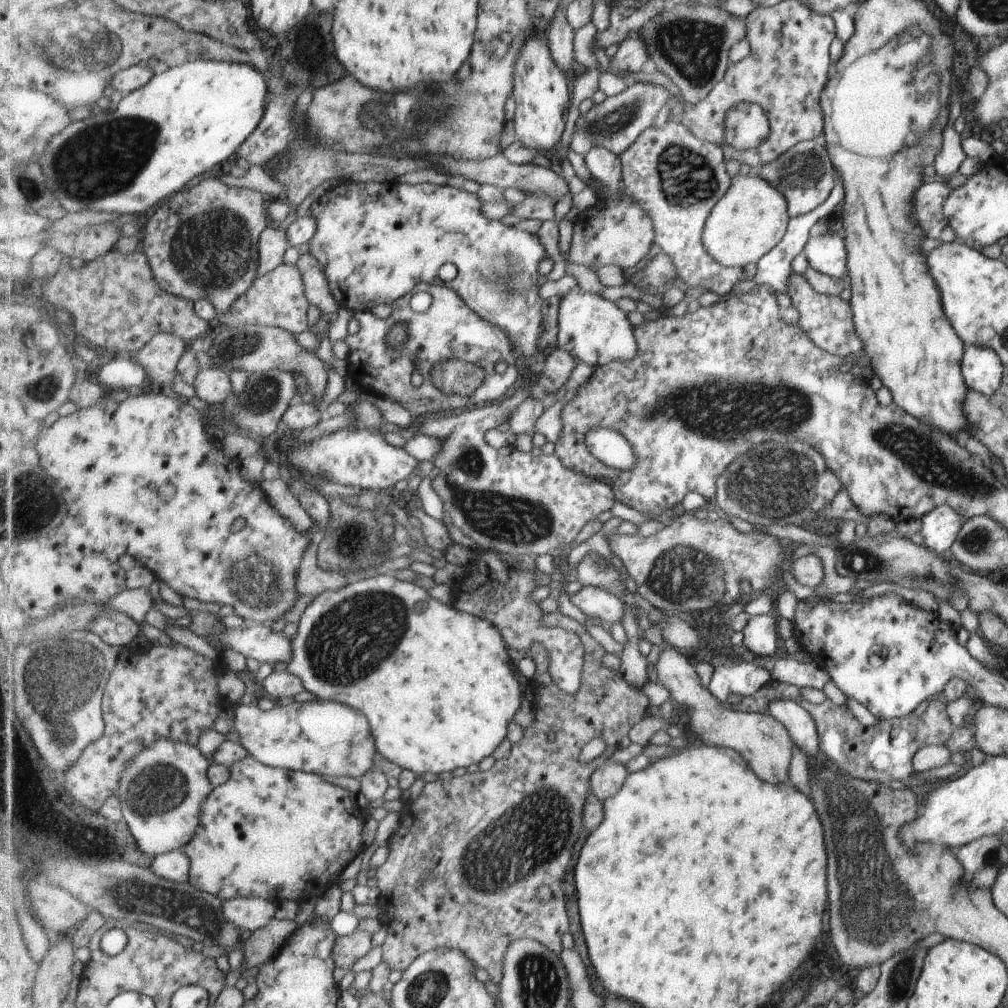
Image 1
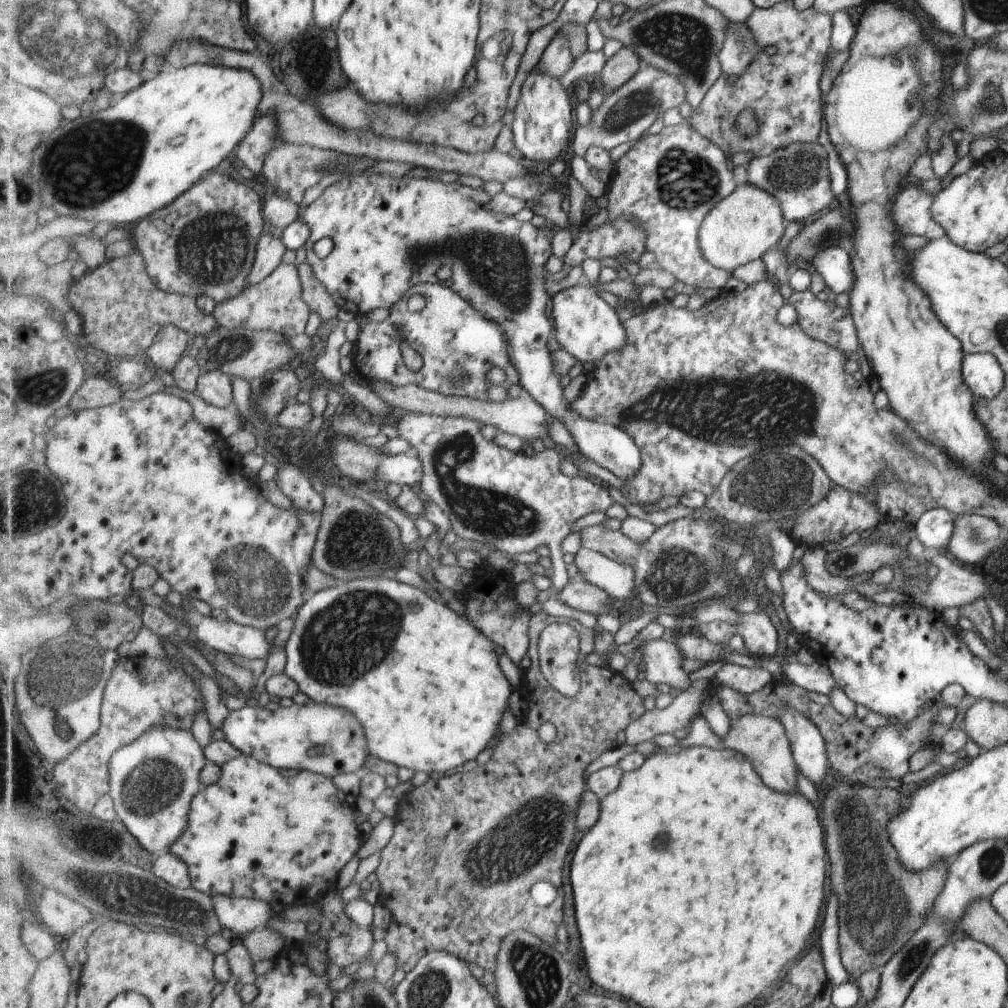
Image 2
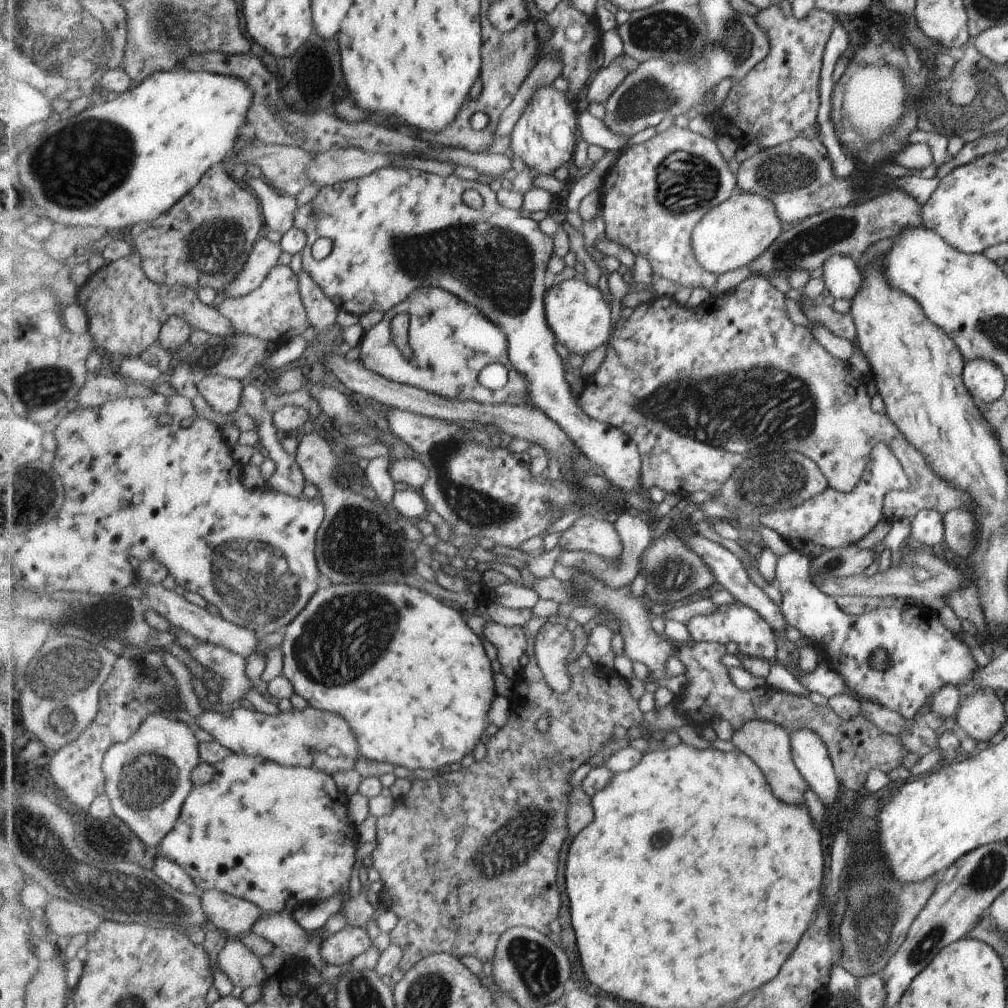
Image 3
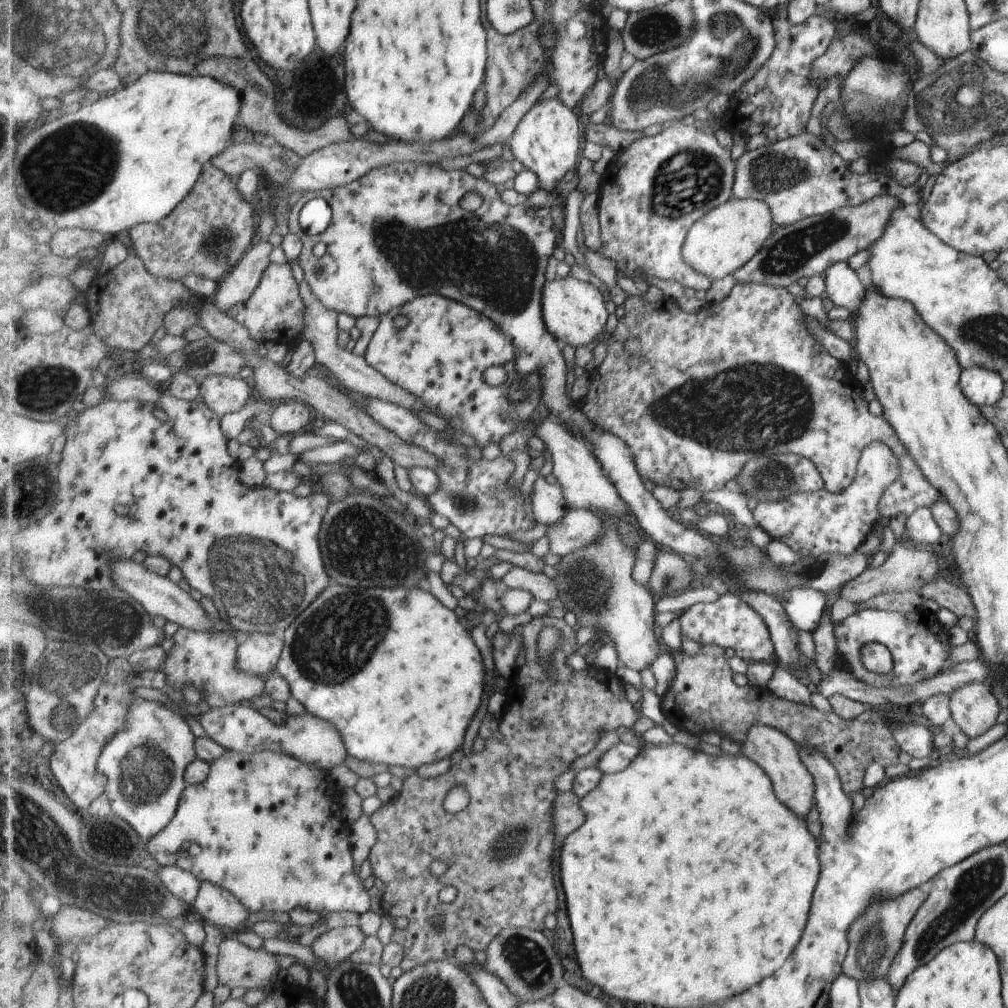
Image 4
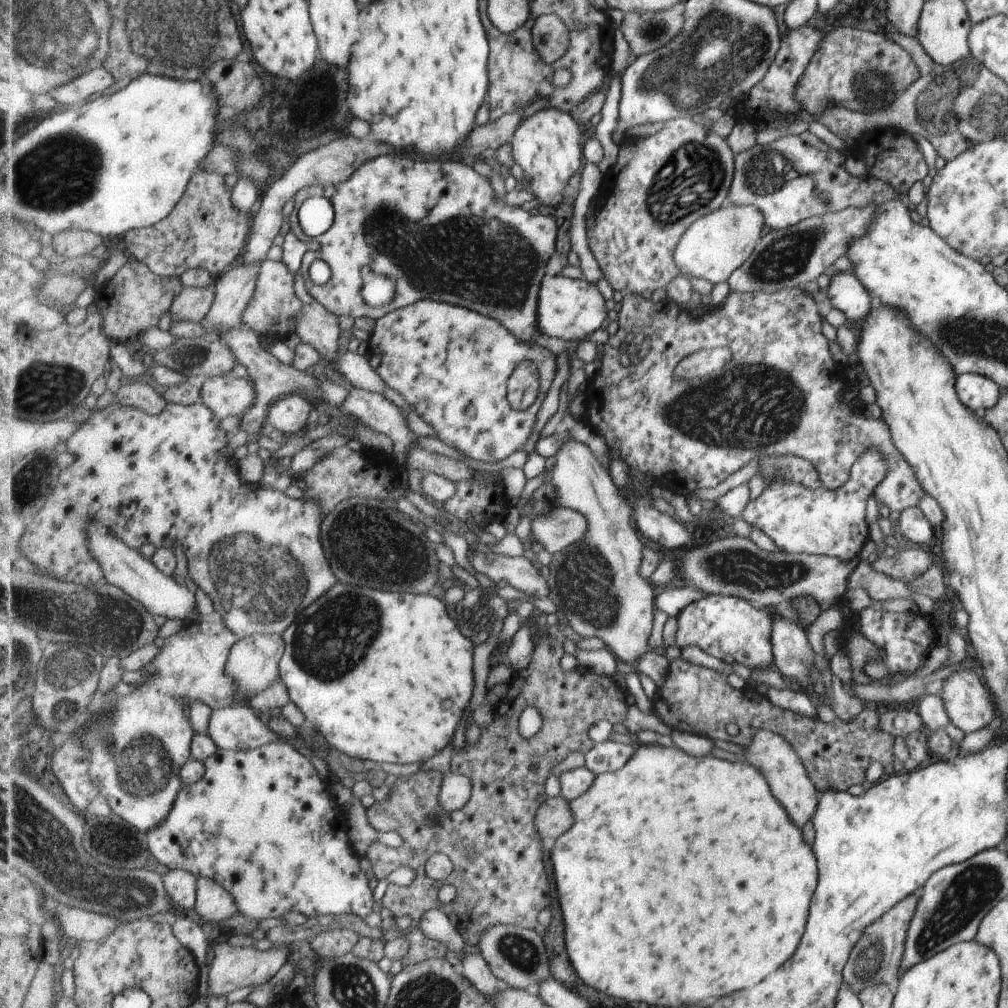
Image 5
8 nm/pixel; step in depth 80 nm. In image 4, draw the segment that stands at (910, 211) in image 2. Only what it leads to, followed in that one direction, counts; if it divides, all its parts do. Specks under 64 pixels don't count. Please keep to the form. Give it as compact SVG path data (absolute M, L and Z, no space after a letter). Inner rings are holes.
M885 194L867 200L863 205L841 208L822 216L807 217L793 225L775 227L760 251L731 275L739 284L757 282L771 288L787 288L794 282L802 283L823 275L835 262L845 261L877 240L885 230L889 214L900 207L899 200Z

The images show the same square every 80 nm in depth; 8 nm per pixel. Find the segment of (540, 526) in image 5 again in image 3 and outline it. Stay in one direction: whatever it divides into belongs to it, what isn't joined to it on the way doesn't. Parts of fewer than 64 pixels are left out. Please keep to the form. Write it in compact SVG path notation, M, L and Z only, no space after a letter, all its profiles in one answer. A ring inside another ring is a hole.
M580 516L571 528L562 532L559 544L569 552L589 551L607 559L621 560L624 544L615 524L595 516Z

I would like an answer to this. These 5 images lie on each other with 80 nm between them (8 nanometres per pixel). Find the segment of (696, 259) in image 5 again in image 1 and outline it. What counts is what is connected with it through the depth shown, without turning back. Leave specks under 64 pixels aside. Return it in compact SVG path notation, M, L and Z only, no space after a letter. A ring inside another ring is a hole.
M754 171L735 175L725 198L720 199L721 202L717 201L717 206L713 206L713 214L709 214L709 222L704 222L702 238L705 238L704 247L708 253L724 267L745 267L749 262L759 261L787 232L787 200Z

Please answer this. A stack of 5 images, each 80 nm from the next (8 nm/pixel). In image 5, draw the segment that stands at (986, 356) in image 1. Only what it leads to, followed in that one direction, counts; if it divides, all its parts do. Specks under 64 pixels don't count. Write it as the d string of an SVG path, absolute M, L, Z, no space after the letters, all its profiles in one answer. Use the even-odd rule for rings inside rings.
M961 374L956 376L956 394L965 407L976 414L995 405L999 397L999 388L993 380L979 374Z

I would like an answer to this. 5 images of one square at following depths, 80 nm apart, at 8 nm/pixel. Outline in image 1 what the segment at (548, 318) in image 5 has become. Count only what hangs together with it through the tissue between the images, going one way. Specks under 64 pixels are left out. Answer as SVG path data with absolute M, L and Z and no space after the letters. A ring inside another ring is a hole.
M578 288L570 290L562 298L558 321L560 331L557 348L595 368L613 361L628 363L640 352L636 328L631 324L627 312L623 312L615 302L601 298L597 293L585 292Z

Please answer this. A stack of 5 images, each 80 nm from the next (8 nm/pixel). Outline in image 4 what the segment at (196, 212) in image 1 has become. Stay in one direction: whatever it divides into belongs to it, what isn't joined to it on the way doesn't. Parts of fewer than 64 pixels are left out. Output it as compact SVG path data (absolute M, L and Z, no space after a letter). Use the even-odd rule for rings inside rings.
M209 162L197 180L197 185L169 217L157 223L135 226L129 232L129 238L134 253L143 260L147 270L154 276L183 281L189 274L199 274L220 284L256 243L258 212L255 203L247 202L243 198L238 184Z

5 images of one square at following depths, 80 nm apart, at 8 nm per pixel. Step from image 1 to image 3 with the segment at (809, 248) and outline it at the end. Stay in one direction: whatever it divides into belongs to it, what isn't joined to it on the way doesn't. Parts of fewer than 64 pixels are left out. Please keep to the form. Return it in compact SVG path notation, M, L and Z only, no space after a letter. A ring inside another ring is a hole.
M832 254L823 262L820 276L833 298L852 299L861 282L857 265L849 255Z

